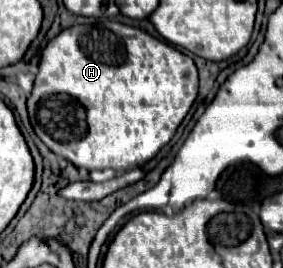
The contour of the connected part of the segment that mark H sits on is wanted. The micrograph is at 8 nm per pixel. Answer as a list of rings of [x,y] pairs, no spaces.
[[[101,21],[101,23],[89,23],[89,25],[73,25],[65,31],[61,31],[55,39],[51,39],[47,43],[47,47],[41,53],[41,63],[39,63],[39,73],[35,79],[35,87],[33,93],[27,99],[27,109],[29,109],[29,119],[31,125],[35,129],[35,133],[41,137],[41,141],[55,153],[65,157],[67,161],[71,161],[75,167],[85,167],[89,171],[93,169],[115,169],[115,171],[127,171],[133,165],[143,165],[147,161],[151,161],[161,147],[165,147],[171,137],[175,135],[177,127],[181,125],[181,121],[185,119],[185,115],[189,113],[195,97],[197,97],[197,85],[199,85],[199,77],[197,77],[197,67],[193,63],[191,57],[187,57],[185,53],[181,53],[179,49],[175,49],[173,45],[151,37],[149,33],[131,27],[131,25],[123,25],[117,21]]]

